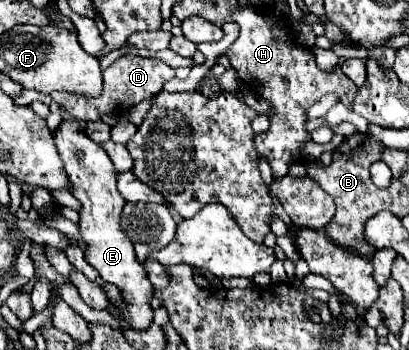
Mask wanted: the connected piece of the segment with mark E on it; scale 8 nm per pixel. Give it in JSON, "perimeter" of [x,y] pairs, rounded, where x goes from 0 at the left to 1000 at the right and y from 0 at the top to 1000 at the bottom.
{"perimeter":[[[149,346],[139,380],[134,380],[134,414],[139,437],[159,471],[164,511],[174,523],[174,557],[198,580],[193,603],[193,666],[203,677],[208,711],[208,746],[242,780],[242,791],[257,809],[271,809],[296,837],[296,877],[286,883],[286,906],[325,946],[355,946],[374,923],[374,814],[359,791],[355,763],[340,751],[325,694],[315,677],[306,677],[296,654],[296,603],[306,586],[306,569],[286,546],[286,489],[276,483],[276,466],[267,460],[262,437],[247,426],[242,409],[227,409],[208,380],[198,380],[198,363],[188,346]]]}

